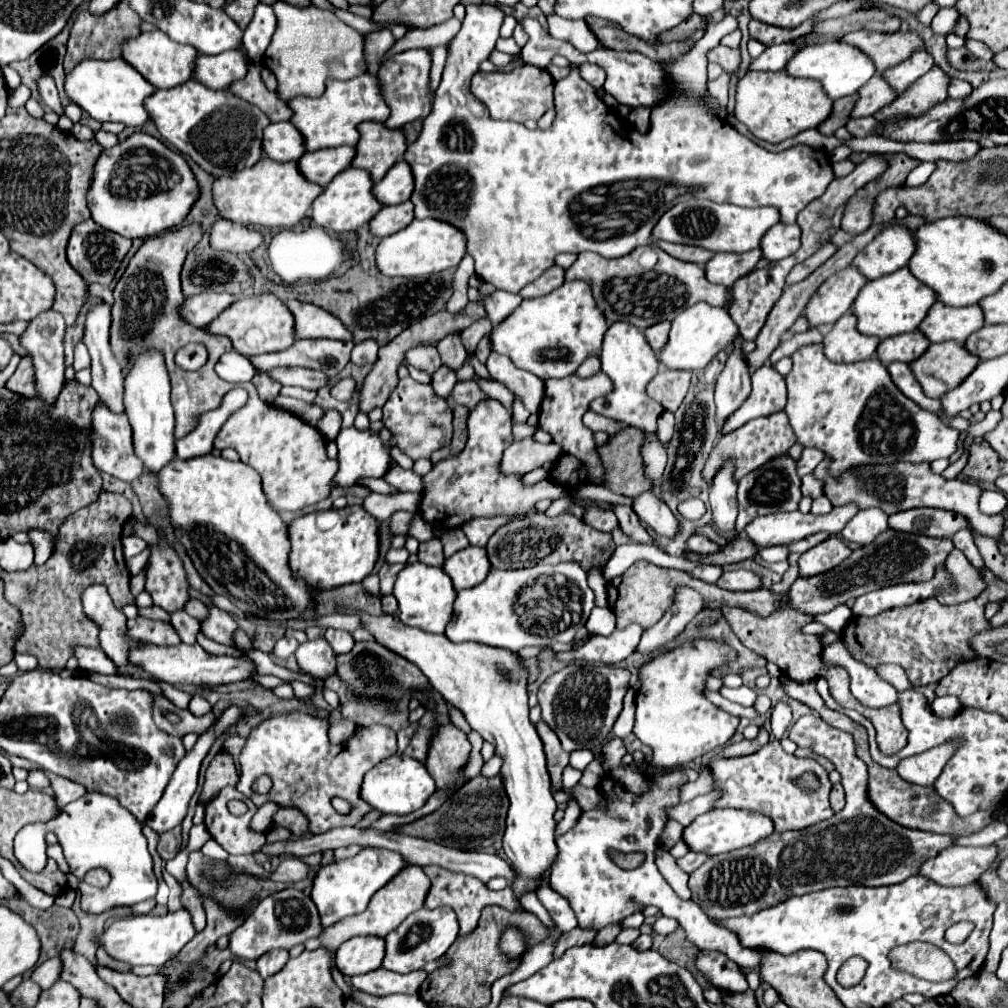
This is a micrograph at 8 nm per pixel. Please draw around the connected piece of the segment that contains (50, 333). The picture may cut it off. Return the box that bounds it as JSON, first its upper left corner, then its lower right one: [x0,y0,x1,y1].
[21,310,66,404]

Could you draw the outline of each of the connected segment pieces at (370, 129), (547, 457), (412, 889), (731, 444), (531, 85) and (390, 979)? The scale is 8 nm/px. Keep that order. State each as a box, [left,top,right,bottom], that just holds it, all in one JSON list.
[[353,122,407,182],[501,438,563,474],[305,866,431,958],[703,410,795,482],[471,66,555,124],[351,968,427,996]]

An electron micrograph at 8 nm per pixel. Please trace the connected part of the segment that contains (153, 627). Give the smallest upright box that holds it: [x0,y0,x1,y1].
[127,616,181,646]

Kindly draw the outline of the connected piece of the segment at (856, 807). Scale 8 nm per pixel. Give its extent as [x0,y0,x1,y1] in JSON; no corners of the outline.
[689,714,959,920]

